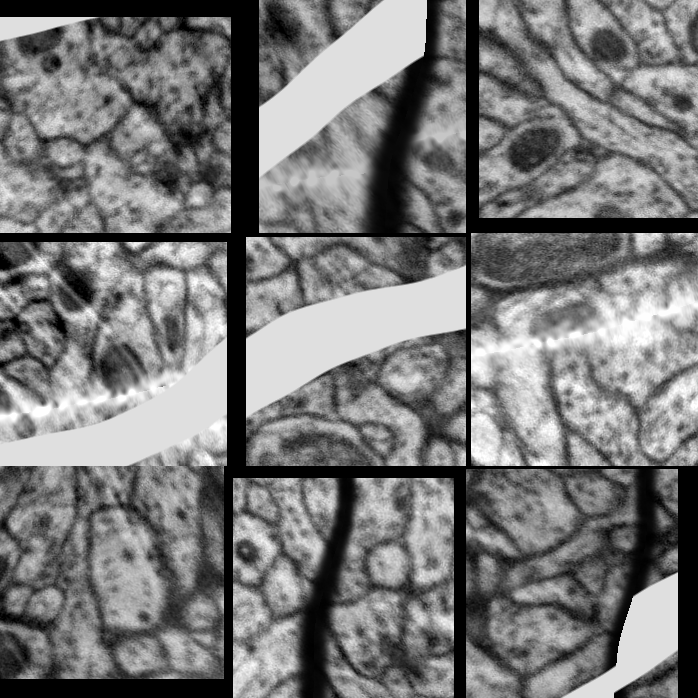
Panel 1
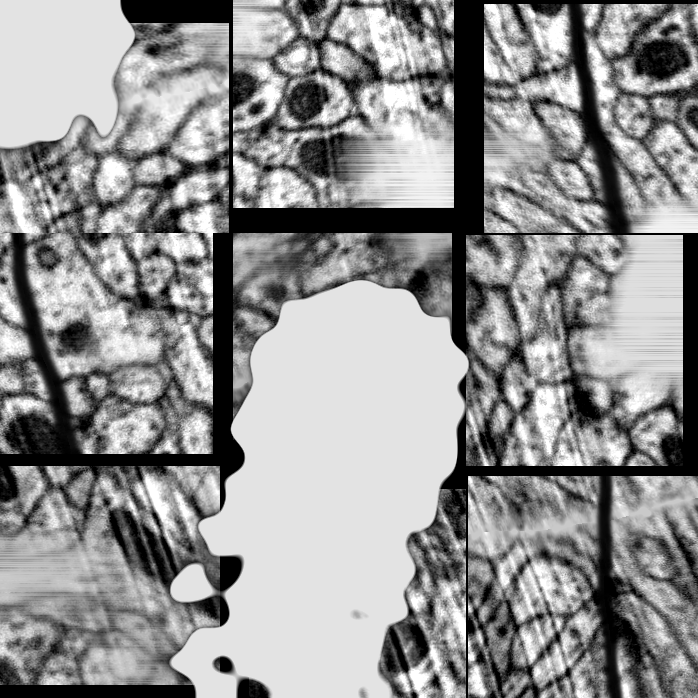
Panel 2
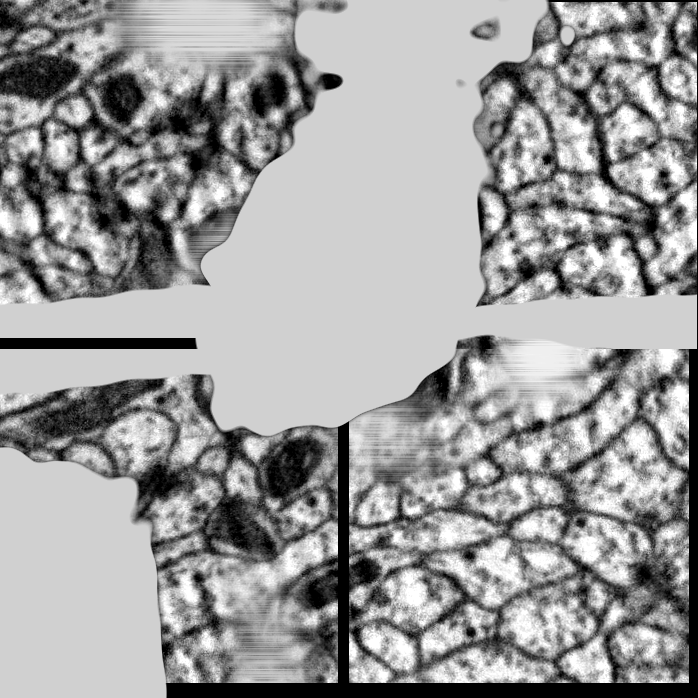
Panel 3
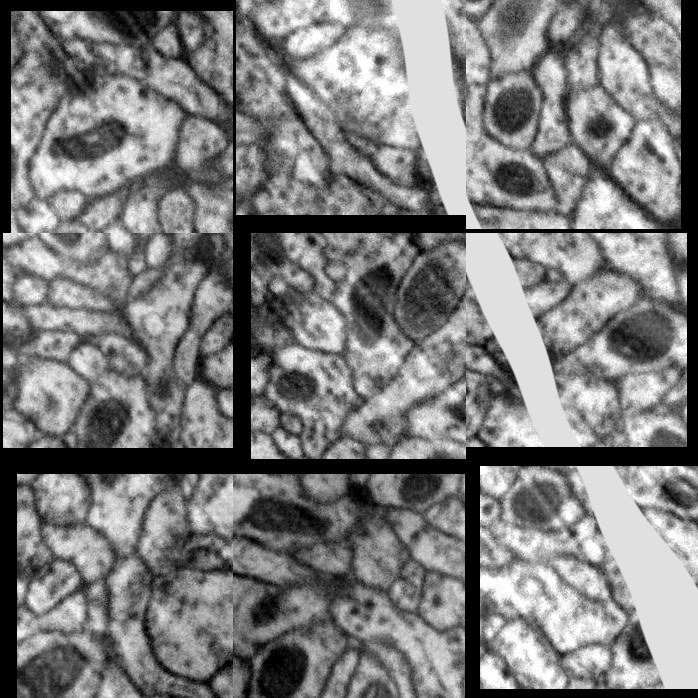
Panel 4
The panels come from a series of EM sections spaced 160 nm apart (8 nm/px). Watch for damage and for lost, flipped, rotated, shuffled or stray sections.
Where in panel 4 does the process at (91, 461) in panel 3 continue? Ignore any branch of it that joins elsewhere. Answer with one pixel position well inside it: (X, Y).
(49, 391)

